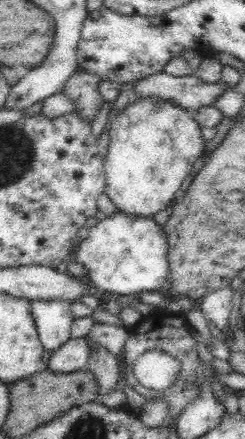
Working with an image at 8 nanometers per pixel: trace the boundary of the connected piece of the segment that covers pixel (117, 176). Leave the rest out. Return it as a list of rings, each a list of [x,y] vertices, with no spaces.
[[[163,100],[132,101],[116,115],[110,125],[110,142],[104,157],[105,193],[109,196],[117,212],[128,216],[156,216],[166,210],[176,196],[184,180],[192,174],[194,161],[205,152],[201,127],[192,120],[192,109],[184,109]]]

